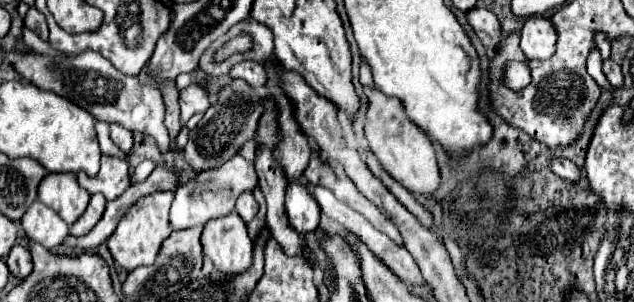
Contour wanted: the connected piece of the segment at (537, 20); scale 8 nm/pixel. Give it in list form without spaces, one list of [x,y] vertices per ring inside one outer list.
[[[530,16],[522,26],[522,52],[532,60],[546,60],[556,52],[558,32],[550,18],[544,16]]]

